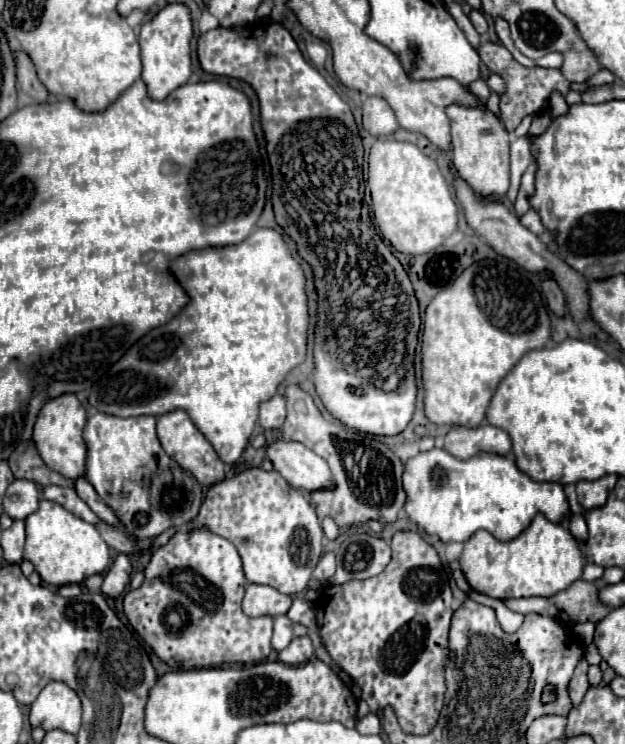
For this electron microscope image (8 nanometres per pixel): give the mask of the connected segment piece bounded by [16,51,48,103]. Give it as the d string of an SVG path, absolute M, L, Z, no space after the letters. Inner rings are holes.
M16 51L16 77L18 89L26 93L34 103L44 103L48 99L48 91L38 79L32 59L24 51Z

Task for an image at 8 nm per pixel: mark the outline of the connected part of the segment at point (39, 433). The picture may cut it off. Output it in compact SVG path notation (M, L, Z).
M66 393L62 397L46 401L42 411L38 413L36 425L34 425L34 443L44 459L44 463L58 471L60 475L68 479L76 479L84 473L84 463L86 463L86 443L82 439L82 429L86 425L86 411L82 403L76 399L76 395Z

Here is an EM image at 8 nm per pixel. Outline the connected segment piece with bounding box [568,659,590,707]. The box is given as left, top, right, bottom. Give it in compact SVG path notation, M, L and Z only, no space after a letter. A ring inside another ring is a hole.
M582 659L580 661L580 665L577 665L574 674L569 683L569 696L572 699L572 703L574 703L574 707L576 705L580 705L580 701L583 700L590 684L588 683L587 671L589 664Z

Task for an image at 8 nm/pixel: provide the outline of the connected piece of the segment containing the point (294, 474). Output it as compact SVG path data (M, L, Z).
M272 441L266 445L266 455L292 487L312 491L320 487L332 487L332 475L322 457L306 449L296 441Z

